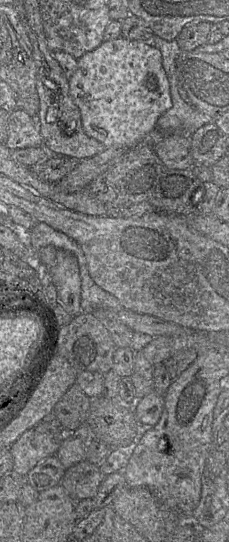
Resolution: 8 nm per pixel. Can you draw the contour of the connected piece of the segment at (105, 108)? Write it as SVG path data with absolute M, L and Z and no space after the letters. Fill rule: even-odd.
M123 37L107 40L77 60L77 67L68 79L69 93L80 112L84 133L105 148L134 147L156 128L158 118L172 107L170 86L162 66L159 49L147 42Z

